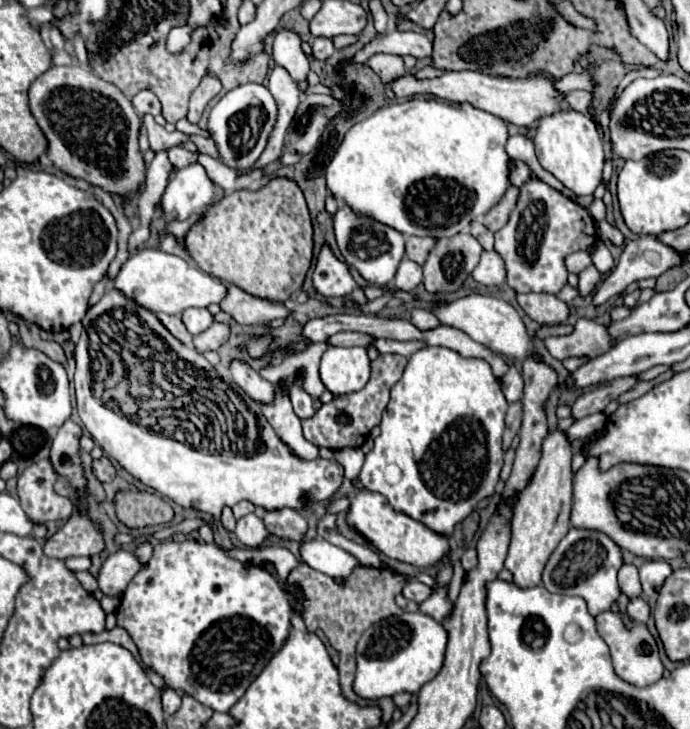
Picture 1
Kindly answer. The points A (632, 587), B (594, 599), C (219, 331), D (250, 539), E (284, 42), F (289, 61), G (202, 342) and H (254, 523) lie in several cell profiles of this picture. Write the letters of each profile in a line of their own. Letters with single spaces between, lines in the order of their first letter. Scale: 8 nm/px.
A
B
C G
D H
E F

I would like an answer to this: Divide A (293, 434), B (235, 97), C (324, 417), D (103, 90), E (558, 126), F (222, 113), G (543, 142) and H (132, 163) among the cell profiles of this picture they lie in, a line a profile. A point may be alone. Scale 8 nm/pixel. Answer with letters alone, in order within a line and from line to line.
A
B F
C
D H
E G

